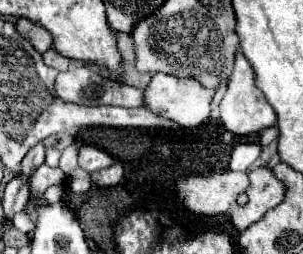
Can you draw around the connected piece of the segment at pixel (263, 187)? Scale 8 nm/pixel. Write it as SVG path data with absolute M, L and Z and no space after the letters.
M264 165L250 171L250 187L246 195L250 199L248 205L236 207L230 213L230 223L240 231L244 231L254 221L258 221L266 211L282 203L286 195L286 185L274 175L270 167Z

